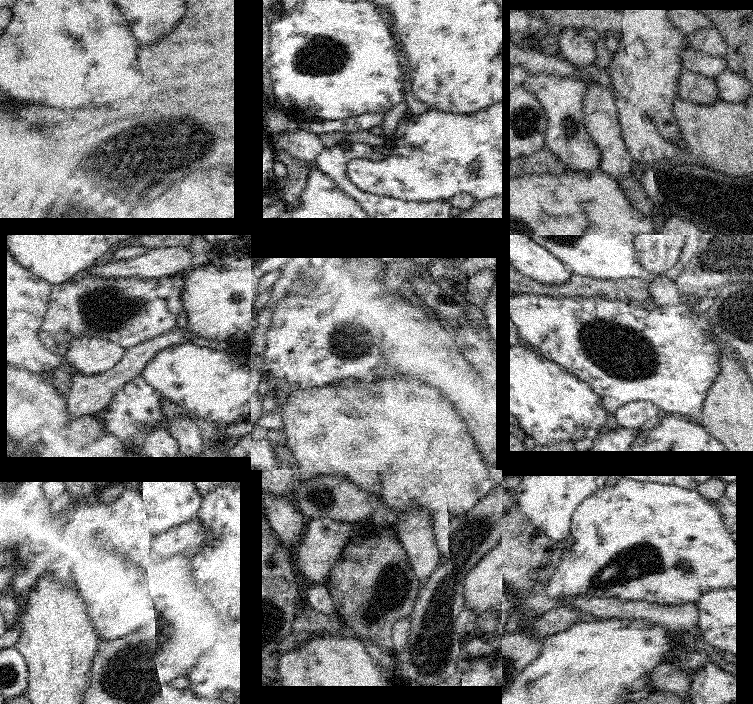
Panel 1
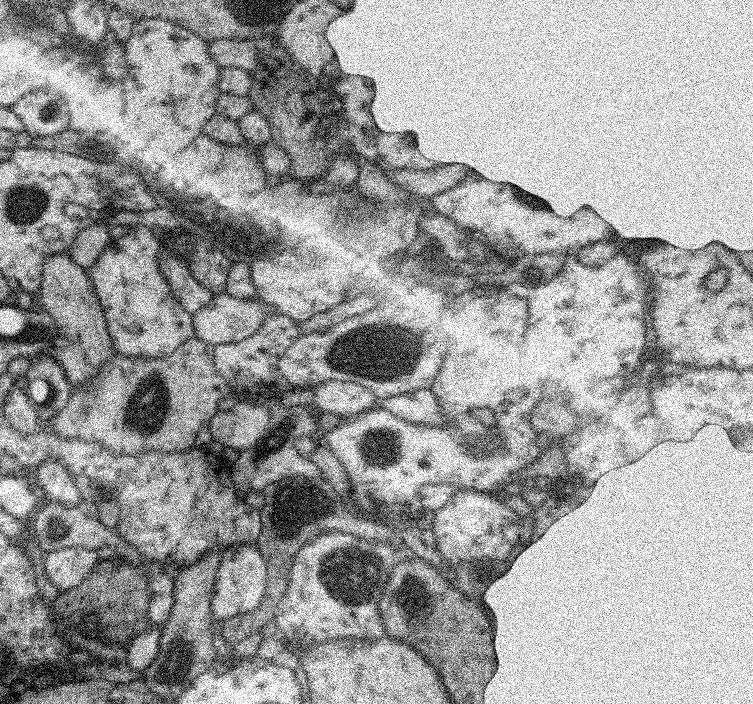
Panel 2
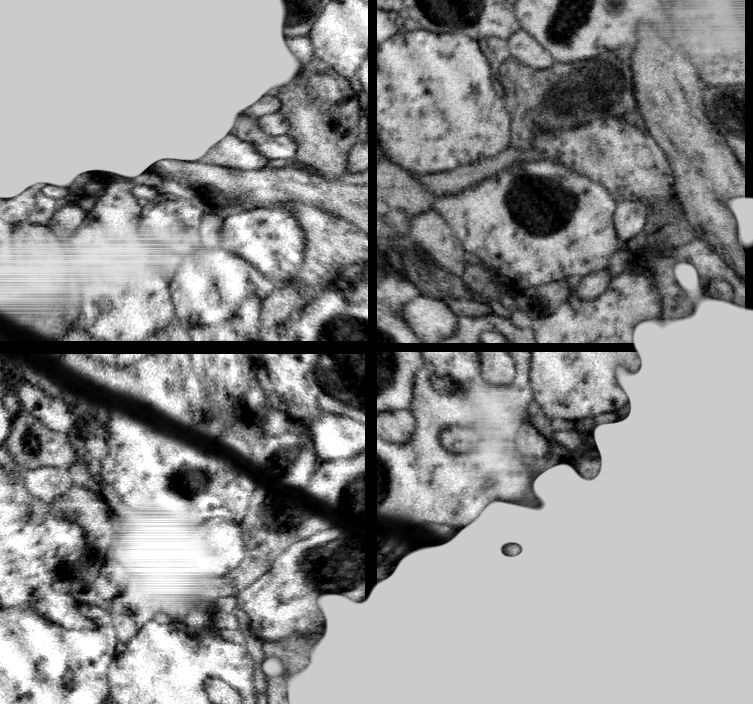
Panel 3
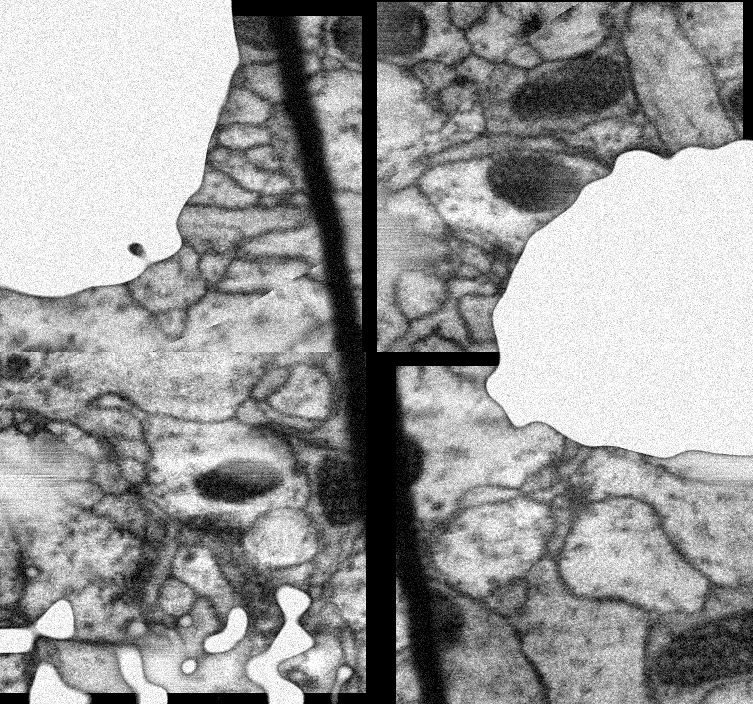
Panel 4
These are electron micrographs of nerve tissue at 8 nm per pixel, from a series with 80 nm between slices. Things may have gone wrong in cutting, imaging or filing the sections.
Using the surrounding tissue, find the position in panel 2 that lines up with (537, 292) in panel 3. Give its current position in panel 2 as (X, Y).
(536, 264)

